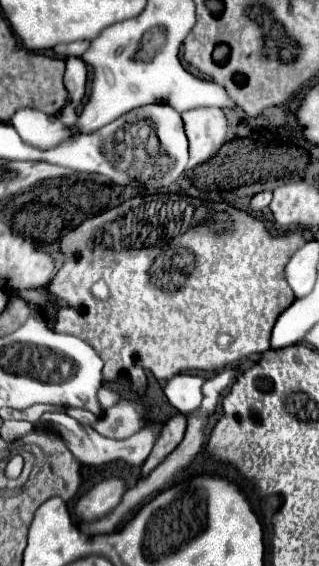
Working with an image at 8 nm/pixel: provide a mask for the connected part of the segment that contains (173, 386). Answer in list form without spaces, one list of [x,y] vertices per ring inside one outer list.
[[[176,374],[166,382],[163,391],[170,404],[182,412],[188,414],[196,410],[202,402],[202,384],[206,382],[204,376],[194,374]]]

